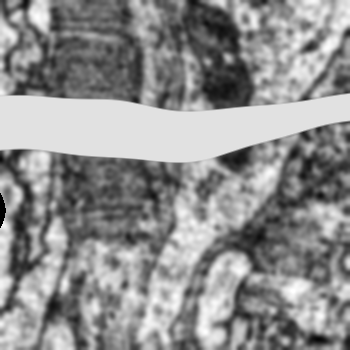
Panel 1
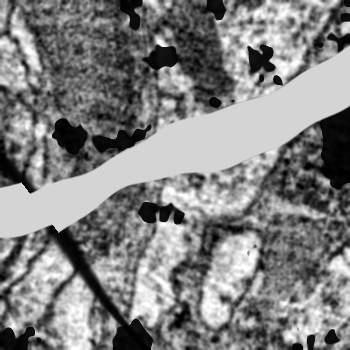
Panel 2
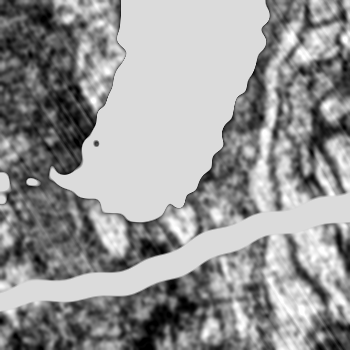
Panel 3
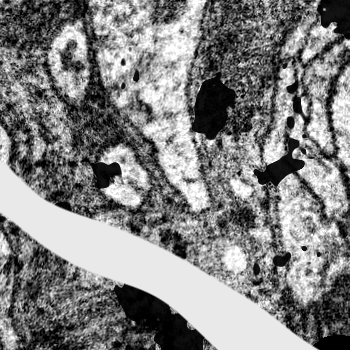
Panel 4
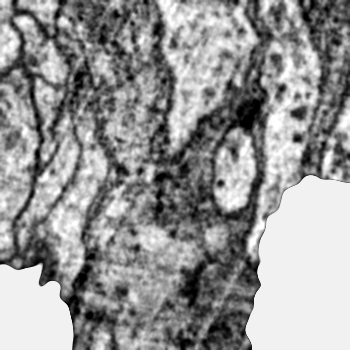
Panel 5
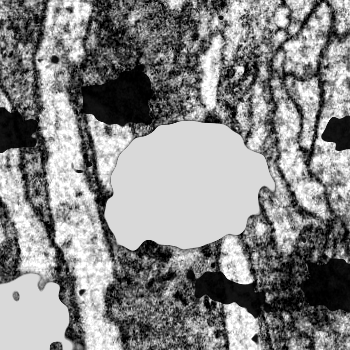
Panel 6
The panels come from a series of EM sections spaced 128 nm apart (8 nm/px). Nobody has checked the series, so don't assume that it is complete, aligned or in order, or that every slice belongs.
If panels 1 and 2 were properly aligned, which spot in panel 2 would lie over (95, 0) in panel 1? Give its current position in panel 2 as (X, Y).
(76, 24)

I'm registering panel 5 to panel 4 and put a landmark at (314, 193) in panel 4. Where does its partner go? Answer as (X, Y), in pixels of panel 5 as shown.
(54, 222)

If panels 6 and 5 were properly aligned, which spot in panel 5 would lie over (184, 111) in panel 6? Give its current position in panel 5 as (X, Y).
(165, 111)

